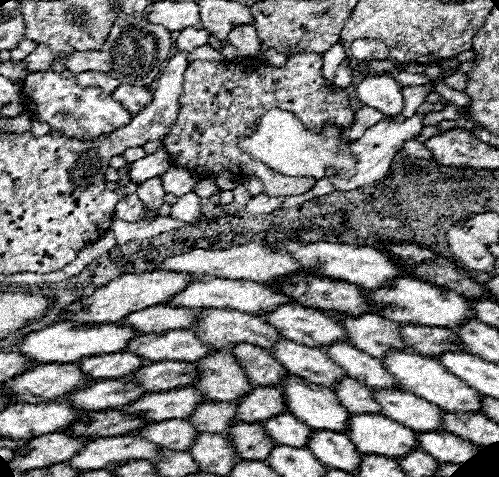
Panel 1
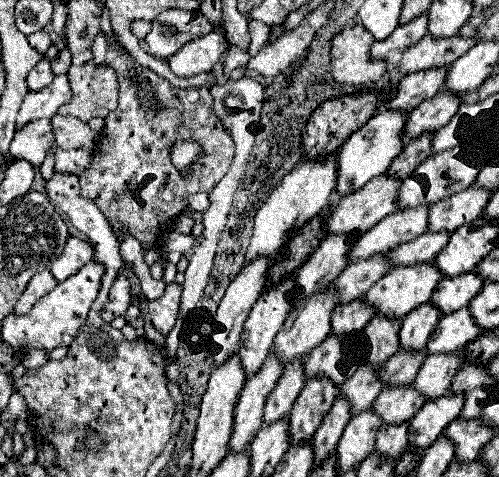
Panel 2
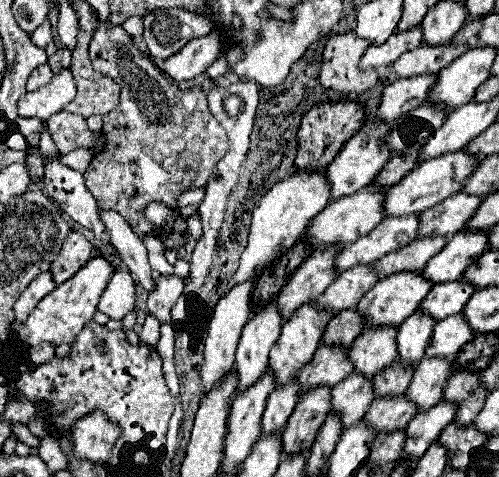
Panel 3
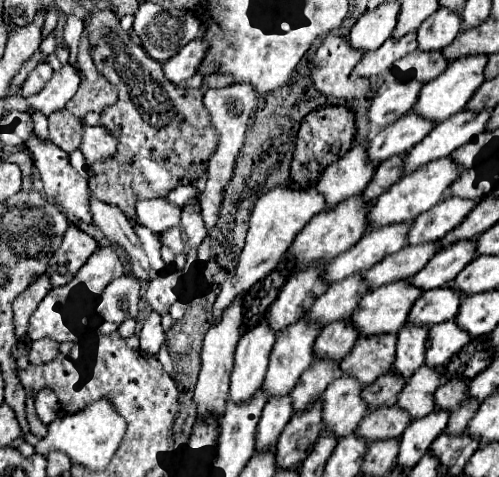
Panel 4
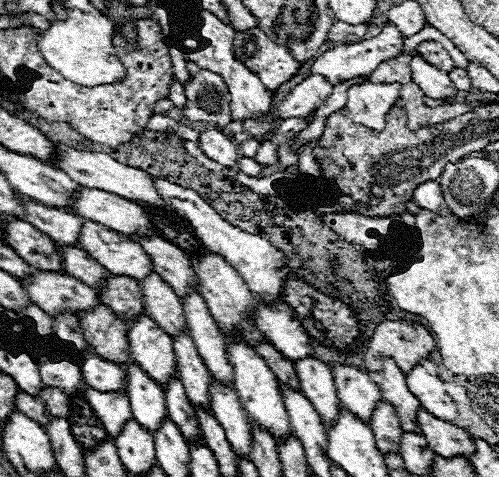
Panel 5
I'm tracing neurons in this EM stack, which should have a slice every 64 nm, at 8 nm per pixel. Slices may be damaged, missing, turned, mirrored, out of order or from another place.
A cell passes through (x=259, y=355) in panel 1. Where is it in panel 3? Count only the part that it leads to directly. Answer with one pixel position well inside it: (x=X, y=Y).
(x=344, y=328)

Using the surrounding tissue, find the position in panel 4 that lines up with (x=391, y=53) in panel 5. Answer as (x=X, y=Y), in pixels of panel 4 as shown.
(x=43, y=130)

